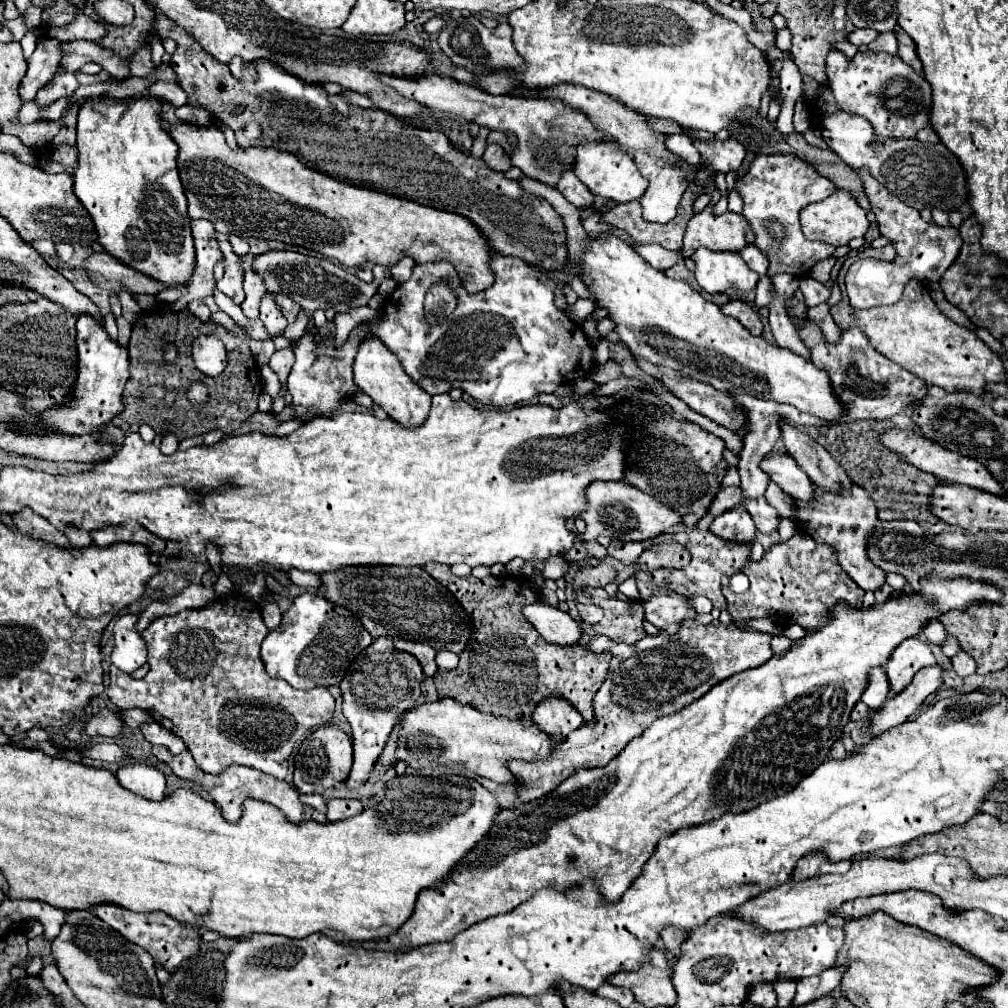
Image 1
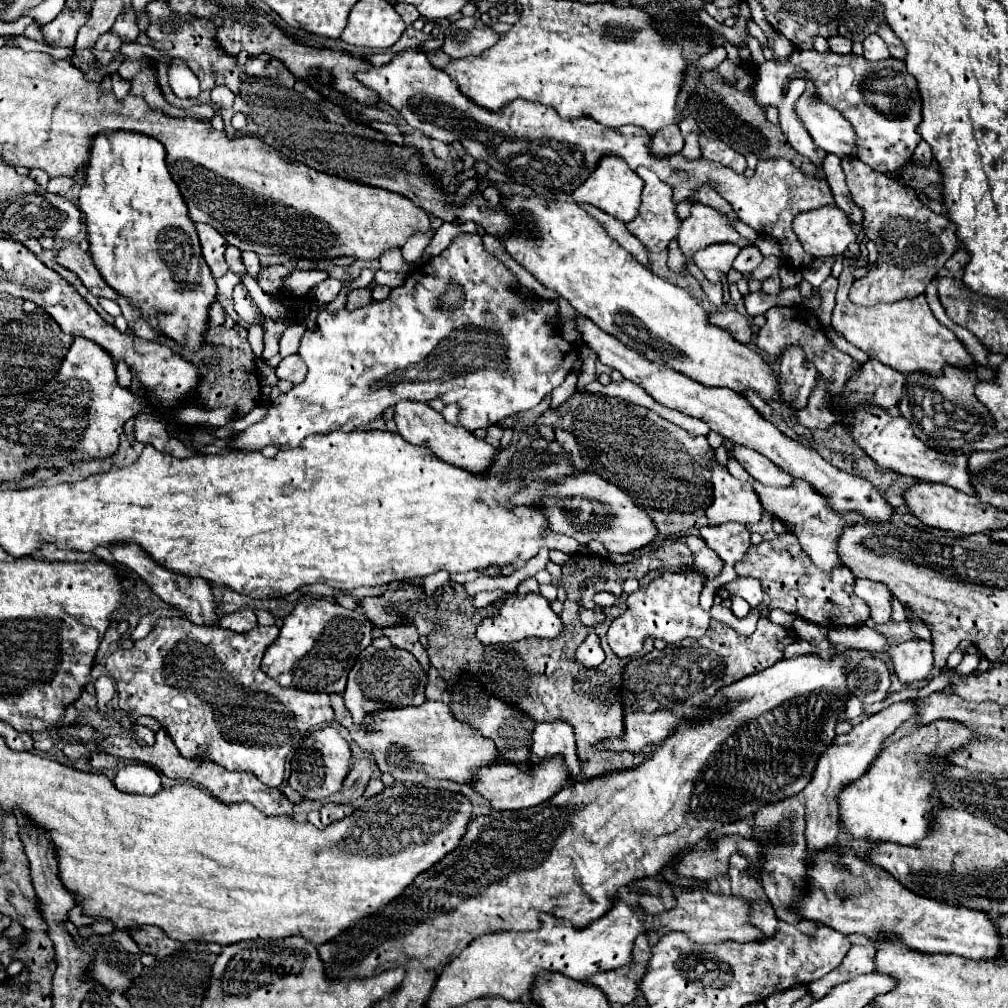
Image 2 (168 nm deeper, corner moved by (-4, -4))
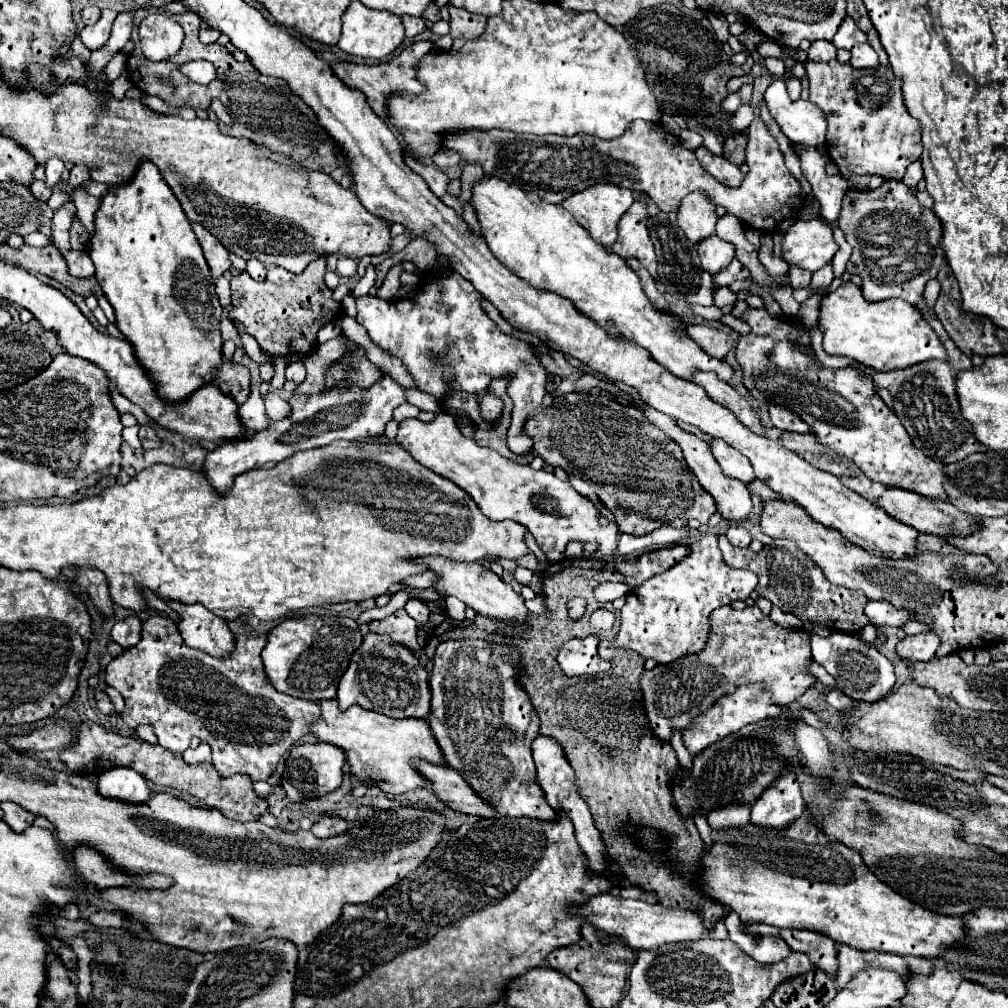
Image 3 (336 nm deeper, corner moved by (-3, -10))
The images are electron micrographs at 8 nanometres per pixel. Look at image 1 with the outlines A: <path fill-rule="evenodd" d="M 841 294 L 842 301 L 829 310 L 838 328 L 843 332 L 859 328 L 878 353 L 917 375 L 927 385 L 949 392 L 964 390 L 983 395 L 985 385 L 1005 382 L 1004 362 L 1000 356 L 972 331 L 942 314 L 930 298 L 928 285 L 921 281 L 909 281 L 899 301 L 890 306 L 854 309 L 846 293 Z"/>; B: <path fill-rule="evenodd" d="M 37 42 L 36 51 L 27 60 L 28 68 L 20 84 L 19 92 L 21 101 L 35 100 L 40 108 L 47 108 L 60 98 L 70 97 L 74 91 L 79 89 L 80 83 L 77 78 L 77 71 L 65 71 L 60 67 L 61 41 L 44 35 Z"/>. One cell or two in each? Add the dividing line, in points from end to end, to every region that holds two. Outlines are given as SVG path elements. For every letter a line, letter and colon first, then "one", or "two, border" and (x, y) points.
A: one
B: two, border (60, 67), (37, 91), (35, 99)

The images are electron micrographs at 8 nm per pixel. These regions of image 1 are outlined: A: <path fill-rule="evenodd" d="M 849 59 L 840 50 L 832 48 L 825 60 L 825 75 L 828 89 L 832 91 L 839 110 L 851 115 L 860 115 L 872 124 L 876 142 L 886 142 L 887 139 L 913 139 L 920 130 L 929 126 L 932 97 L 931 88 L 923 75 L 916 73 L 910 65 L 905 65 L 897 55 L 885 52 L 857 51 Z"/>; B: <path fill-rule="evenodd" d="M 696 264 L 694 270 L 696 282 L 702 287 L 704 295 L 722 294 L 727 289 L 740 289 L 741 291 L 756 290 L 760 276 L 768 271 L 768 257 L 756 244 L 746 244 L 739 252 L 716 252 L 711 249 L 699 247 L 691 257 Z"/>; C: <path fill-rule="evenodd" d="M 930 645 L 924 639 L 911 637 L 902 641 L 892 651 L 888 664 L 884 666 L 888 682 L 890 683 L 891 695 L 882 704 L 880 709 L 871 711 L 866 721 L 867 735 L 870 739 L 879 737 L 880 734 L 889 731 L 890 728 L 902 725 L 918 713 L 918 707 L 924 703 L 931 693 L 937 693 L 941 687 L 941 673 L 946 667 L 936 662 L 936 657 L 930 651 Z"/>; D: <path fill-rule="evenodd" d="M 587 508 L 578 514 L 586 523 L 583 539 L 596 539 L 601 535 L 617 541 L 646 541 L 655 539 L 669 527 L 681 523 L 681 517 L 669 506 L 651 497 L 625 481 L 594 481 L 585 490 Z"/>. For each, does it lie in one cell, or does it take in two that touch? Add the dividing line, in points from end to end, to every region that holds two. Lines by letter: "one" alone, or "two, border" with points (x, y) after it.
A: one
B: two, border (739, 251), (739, 255), (744, 262), (759, 276)
C: two, border (937, 663), (924, 666), (905, 688), (891, 695)
D: one

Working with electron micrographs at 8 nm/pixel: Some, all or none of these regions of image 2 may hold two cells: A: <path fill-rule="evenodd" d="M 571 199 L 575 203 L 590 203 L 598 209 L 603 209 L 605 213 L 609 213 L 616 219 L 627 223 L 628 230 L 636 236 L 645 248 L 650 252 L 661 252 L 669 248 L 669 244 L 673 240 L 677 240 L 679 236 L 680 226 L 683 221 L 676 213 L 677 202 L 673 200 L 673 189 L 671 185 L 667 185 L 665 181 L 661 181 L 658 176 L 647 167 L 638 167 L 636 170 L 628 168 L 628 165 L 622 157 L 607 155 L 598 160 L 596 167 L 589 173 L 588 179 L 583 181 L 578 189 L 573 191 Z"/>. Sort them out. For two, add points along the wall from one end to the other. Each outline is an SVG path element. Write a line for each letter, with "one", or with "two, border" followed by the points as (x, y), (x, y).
A: two, border (635, 170), (635, 173), (644, 184), (636, 216), (627, 224)

